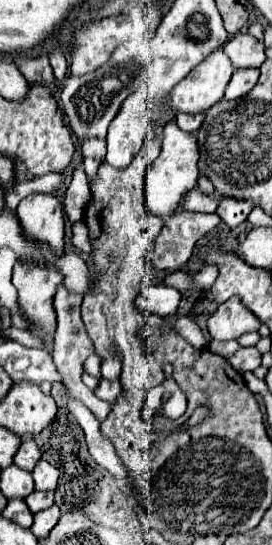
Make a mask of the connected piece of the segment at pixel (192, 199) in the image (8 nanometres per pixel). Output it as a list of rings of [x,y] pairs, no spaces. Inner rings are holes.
[[[190,189],[190,191],[182,197],[180,209],[178,209],[178,211],[202,211],[202,213],[214,213],[216,207],[218,207],[216,195],[214,195],[214,199],[212,199],[212,197],[204,195],[204,193],[198,191],[198,189]]]

